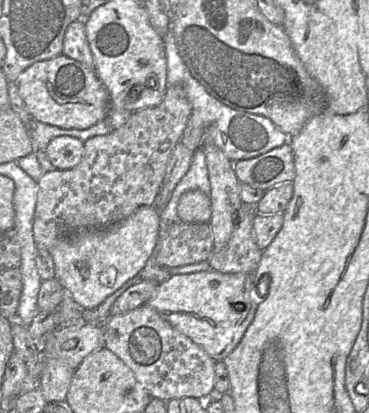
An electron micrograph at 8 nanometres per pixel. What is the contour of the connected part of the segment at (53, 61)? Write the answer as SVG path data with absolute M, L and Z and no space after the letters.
M64 54L29 66L17 86L32 120L62 129L88 129L105 120L110 107L109 95L95 70Z

